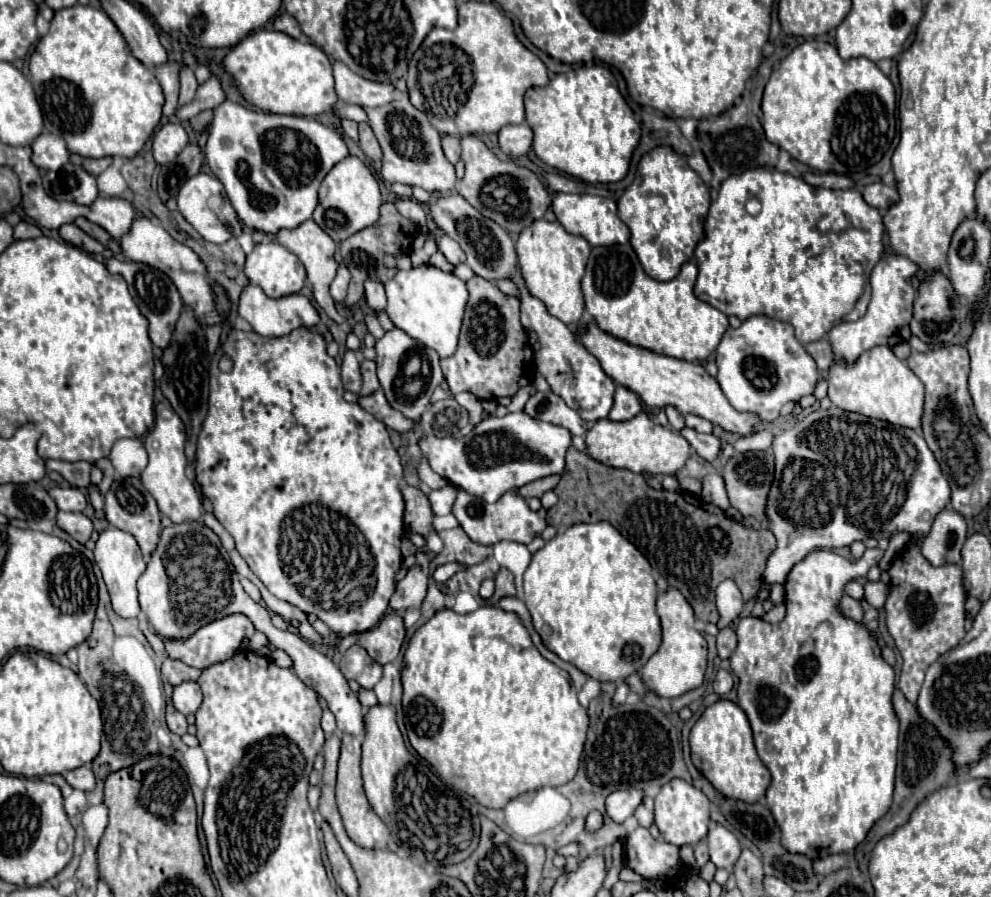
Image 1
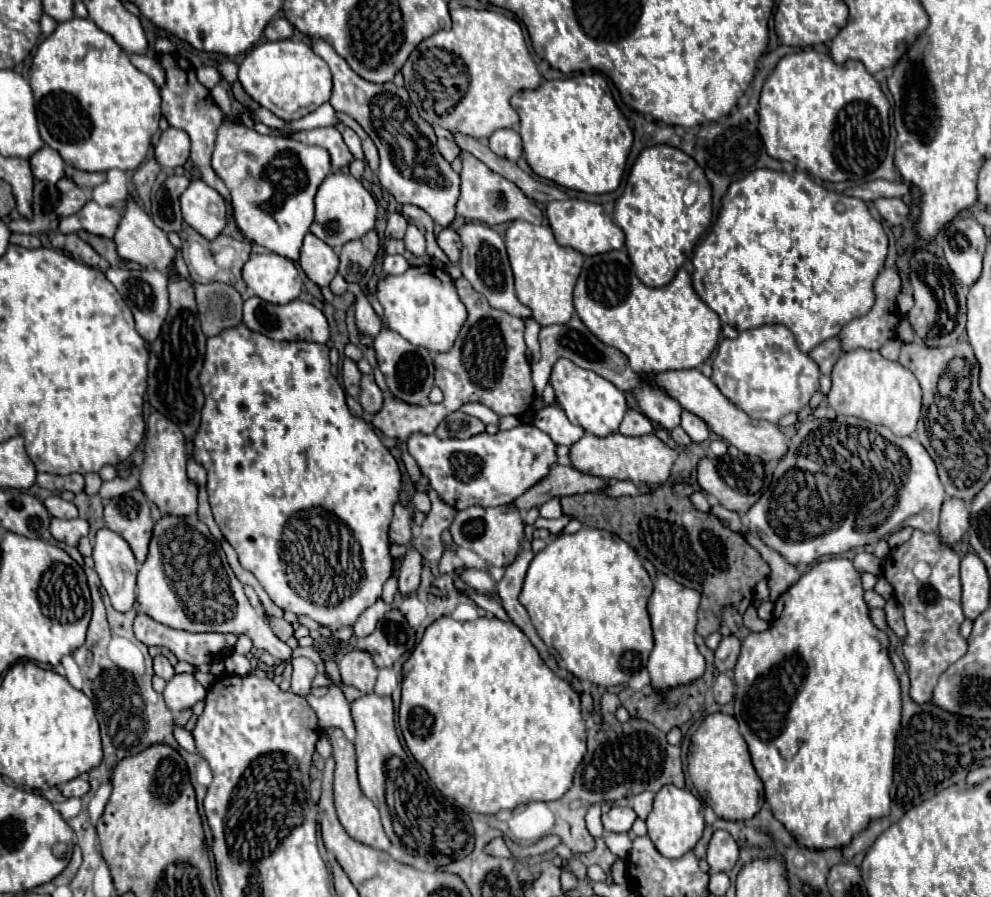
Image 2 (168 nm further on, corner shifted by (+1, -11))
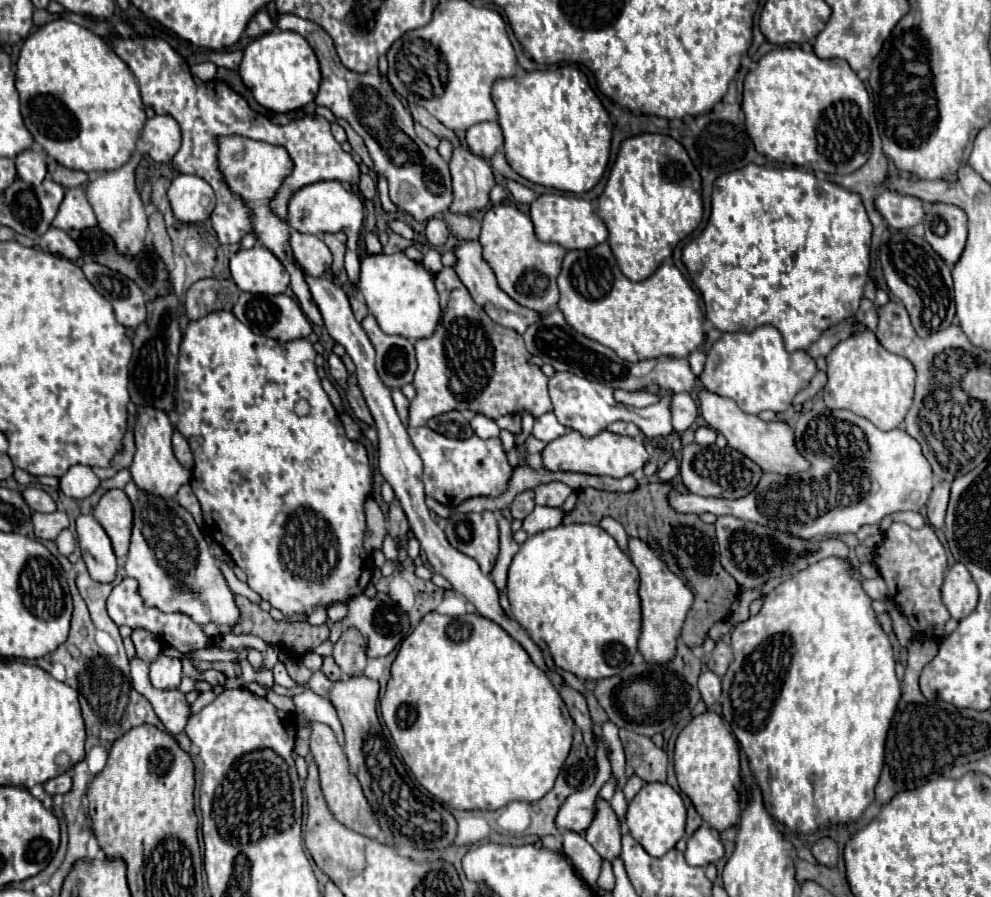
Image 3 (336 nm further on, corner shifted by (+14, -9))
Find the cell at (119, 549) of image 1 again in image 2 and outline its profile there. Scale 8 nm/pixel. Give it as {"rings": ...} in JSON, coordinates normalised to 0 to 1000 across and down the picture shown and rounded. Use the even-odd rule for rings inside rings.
{"rings":[[[109,588],[99,590],[95,603],[95,634],[107,657],[115,679],[129,681],[135,672],[137,623],[131,608]]]}

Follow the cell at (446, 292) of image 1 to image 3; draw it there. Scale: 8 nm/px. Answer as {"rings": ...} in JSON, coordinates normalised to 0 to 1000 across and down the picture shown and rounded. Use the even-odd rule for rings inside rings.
{"rings":[[[407,282],[399,284],[372,284],[364,291],[362,324],[368,331],[372,349],[380,356],[391,373],[405,373],[413,380],[437,373],[445,356],[443,329],[437,307],[431,304],[427,293],[411,289]]]}

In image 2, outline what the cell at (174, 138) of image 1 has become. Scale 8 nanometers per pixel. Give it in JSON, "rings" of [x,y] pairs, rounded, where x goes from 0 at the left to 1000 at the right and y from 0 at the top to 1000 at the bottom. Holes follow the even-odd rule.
{"rings":[[[170,142],[168,146],[163,146],[161,157],[155,164],[155,171],[157,171],[161,186],[168,186],[168,188],[184,186],[192,173],[190,148],[184,144],[178,144],[178,142]]]}

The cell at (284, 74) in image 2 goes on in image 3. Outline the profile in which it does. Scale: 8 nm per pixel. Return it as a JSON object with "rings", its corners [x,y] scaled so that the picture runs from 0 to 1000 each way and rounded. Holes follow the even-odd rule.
{"rings":[[[273,35],[253,46],[245,57],[241,84],[253,99],[257,113],[275,126],[292,126],[310,119],[316,115],[324,90],[316,55],[304,39],[294,35]]]}

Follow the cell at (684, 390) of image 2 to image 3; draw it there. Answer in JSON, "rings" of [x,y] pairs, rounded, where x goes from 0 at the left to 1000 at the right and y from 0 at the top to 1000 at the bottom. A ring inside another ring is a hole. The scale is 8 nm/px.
{"rings":[[[707,434],[703,443],[705,443],[705,458],[707,458],[711,472],[717,478],[721,478],[724,483],[732,485],[736,498],[740,498],[742,503],[748,503],[750,507],[760,512],[770,525],[800,530],[800,527],[812,525],[816,521],[816,516],[804,505],[802,492],[800,492],[800,480],[796,478],[794,472],[790,472],[790,469],[772,472],[764,463],[750,460],[740,445],[728,443],[715,434]]]}

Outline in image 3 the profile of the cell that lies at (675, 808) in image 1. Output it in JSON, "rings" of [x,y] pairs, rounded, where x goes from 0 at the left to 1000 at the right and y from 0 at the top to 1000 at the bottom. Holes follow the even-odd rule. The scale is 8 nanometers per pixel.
{"rings":[[[653,873],[635,895],[631,915],[639,935],[643,935],[651,944],[651,949],[655,949],[655,953],[667,955],[671,953],[671,949],[677,949],[681,940],[689,933],[691,911],[693,911],[693,904],[683,882],[679,882],[673,873]]]}

